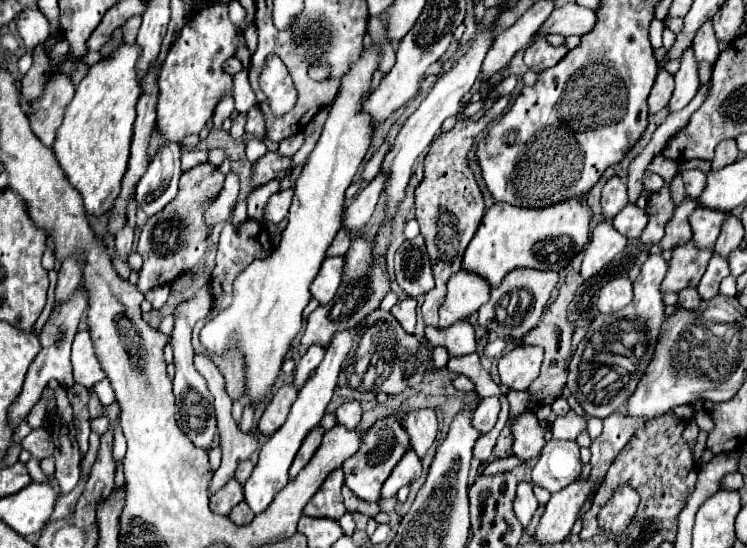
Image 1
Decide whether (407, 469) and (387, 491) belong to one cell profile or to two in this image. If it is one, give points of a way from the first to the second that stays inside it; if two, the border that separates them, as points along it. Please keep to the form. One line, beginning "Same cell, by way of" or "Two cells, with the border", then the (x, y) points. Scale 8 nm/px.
Same cell, by way of (400, 481)

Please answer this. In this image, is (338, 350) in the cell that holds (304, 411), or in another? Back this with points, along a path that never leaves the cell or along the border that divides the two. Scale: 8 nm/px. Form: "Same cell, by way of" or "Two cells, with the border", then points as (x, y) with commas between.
Same cell, by way of (329, 374)

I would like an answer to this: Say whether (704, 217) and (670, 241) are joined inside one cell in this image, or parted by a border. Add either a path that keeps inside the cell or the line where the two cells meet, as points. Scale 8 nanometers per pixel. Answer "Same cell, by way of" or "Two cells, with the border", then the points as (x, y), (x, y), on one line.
Two cells, with the border (692, 240), (693, 230), (691, 224), (689, 223), (689, 215), (698, 207), (698, 205)

